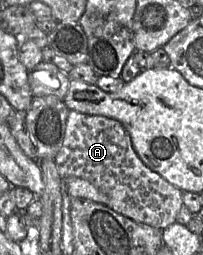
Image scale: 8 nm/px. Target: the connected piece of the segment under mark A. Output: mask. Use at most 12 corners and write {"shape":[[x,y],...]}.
{"shape":[[70,110],[54,162],[109,208],[163,230],[183,191],[115,119]]}

